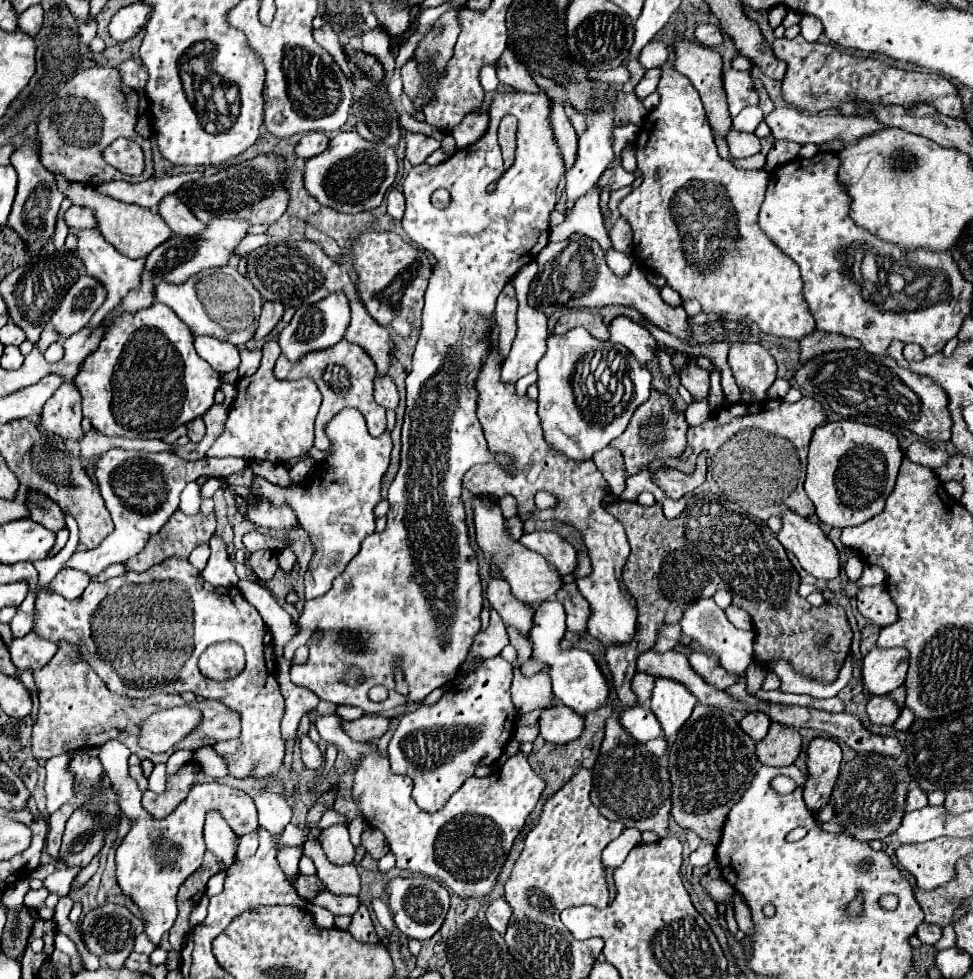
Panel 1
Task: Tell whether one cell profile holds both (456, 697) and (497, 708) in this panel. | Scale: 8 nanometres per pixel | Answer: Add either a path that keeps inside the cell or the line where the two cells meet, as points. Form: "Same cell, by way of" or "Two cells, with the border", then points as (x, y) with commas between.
Same cell, by way of (479, 717)

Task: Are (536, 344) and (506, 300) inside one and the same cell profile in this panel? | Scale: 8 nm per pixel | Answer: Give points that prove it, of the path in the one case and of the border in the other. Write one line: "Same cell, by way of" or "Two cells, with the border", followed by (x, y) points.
Two cells, with the border (502, 363), (507, 359), (511, 351), (511, 346), (517, 332), (518, 302), (515, 287), (511, 282)

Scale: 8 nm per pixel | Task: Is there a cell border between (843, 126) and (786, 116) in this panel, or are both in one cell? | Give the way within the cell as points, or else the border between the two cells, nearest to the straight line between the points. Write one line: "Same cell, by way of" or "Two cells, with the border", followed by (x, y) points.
Same cell, by way of (815, 121)

